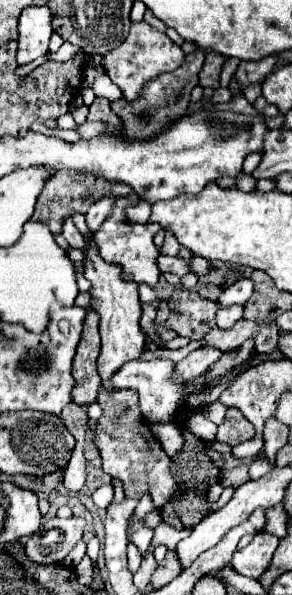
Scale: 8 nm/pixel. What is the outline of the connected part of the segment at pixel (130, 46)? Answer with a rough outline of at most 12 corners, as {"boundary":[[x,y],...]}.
{"boundary":[[145,21],[103,55],[109,79],[133,103],[185,53]]}

